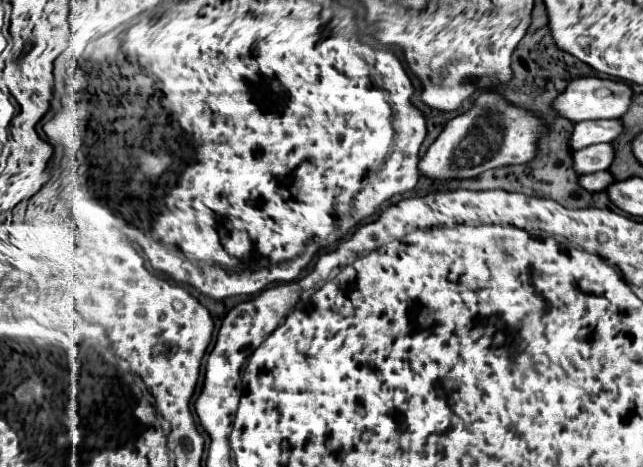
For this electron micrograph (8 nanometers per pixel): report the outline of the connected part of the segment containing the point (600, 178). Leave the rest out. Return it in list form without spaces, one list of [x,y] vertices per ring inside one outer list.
[[[598,171],[598,173],[580,177],[580,185],[588,191],[606,191],[614,181],[616,179],[612,179],[612,175],[608,175],[608,171]]]

